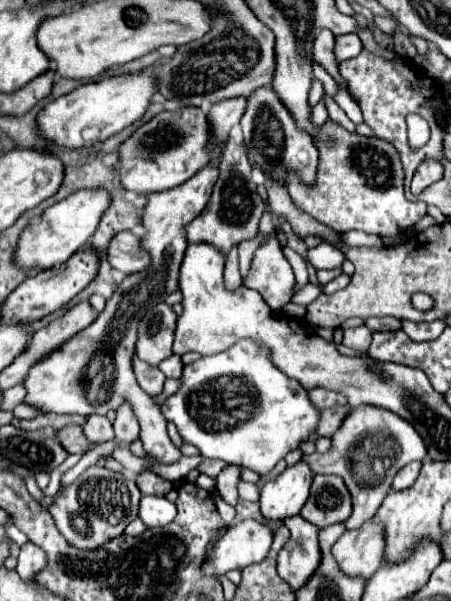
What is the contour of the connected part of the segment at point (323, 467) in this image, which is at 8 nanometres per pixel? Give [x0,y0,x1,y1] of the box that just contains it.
[302,408,428,530]

